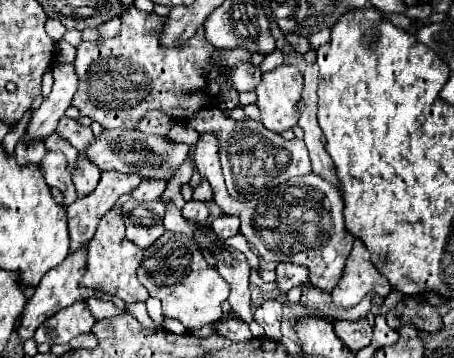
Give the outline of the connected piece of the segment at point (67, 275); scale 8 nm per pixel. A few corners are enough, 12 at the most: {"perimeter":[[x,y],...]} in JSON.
{"perimeter":[[75,250],[43,276],[25,306],[21,342],[77,300],[112,301],[143,326],[157,328],[145,304],[83,288],[85,250]]}

